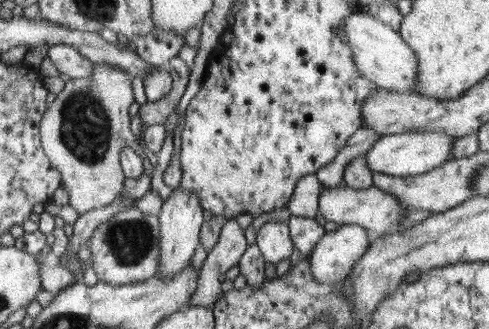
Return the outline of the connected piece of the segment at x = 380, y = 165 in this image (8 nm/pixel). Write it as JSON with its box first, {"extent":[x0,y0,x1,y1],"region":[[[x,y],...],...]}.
{"extent":[365,132,456,177],"region":[[[409,132],[384,135],[365,154],[367,169],[372,173],[384,173],[390,176],[406,177],[433,171],[449,160],[456,138],[444,133]]]}

